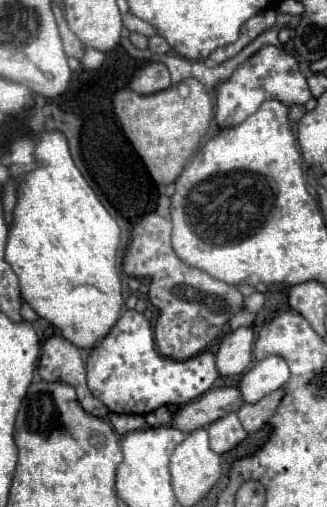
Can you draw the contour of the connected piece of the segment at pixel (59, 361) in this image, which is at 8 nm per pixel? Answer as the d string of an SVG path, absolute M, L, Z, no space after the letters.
M53 335L43 343L39 359L39 375L47 381L61 381L75 387L79 403L87 413L95 417L105 417L109 413L103 407L103 403L89 391L81 353L75 345L67 343L67 339Z

